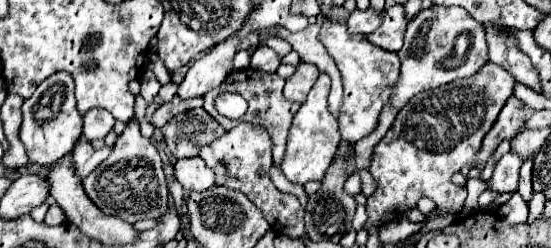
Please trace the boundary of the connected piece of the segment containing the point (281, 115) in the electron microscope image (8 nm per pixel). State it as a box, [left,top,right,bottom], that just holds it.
[204,68,300,166]

